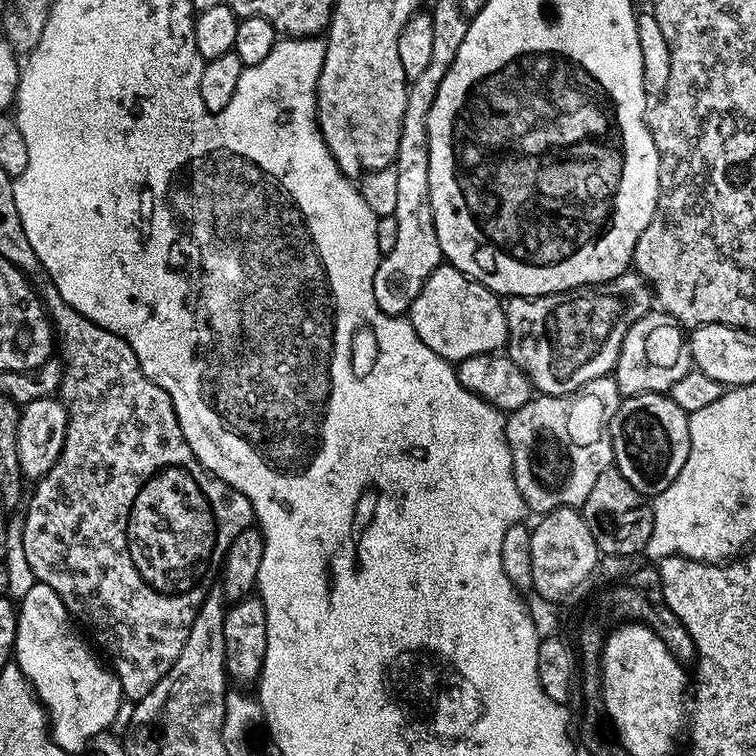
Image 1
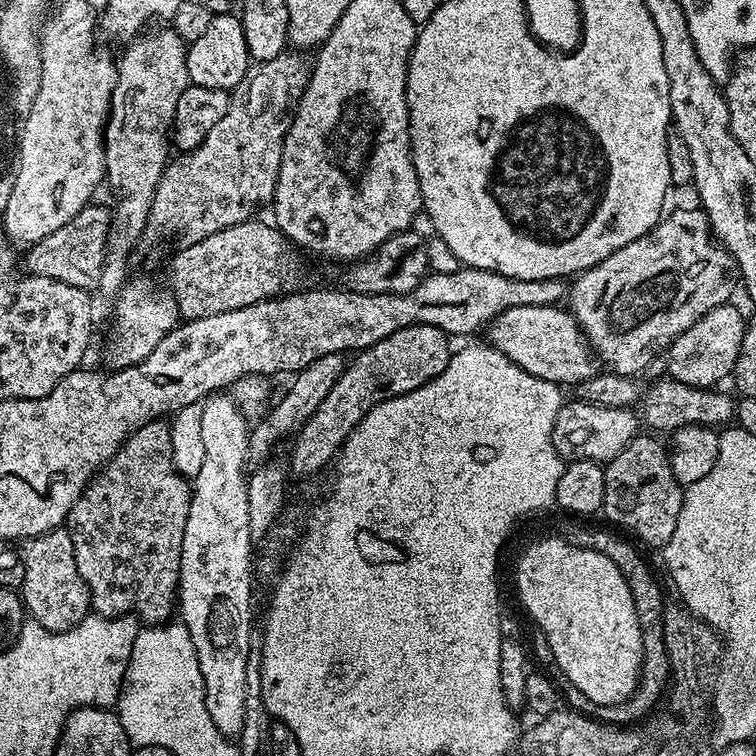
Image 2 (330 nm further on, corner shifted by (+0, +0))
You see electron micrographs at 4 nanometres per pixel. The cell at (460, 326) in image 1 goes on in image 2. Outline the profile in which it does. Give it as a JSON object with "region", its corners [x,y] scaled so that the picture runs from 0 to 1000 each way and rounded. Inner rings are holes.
{"region":[[[729,402],[722,405],[680,405],[675,410],[659,415],[649,429],[644,430],[644,439],[643,450],[649,459],[657,460],[664,468],[669,468],[690,489],[696,489],[729,508],[761,511],[770,507],[775,500],[788,496],[791,491],[786,467],[767,434],[766,426],[759,422],[755,411],[747,410],[745,406]]]}

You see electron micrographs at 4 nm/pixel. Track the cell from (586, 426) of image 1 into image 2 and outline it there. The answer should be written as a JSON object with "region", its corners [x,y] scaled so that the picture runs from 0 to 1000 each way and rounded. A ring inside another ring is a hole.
{"region":[[[758,528],[755,533],[742,533],[741,546],[733,558],[730,570],[730,583],[735,598],[747,610],[792,608],[803,611],[812,607],[848,570],[848,557],[844,550],[844,557],[841,557],[840,544],[836,540],[786,537],[763,528]]]}

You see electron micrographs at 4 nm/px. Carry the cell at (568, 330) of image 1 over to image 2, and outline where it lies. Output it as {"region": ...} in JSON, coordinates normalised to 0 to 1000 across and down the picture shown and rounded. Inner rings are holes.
{"region":[[[917,272],[886,280],[849,315],[823,325],[823,331],[807,336],[807,341],[788,353],[766,361],[749,386],[750,406],[766,426],[784,467],[795,478],[799,475],[808,491],[824,497],[847,495],[841,492],[849,491],[872,466],[874,470],[889,450],[918,431],[923,421],[951,402],[964,401],[970,396],[968,385],[976,381],[974,343],[944,316],[942,298],[937,295],[931,276]]]}

